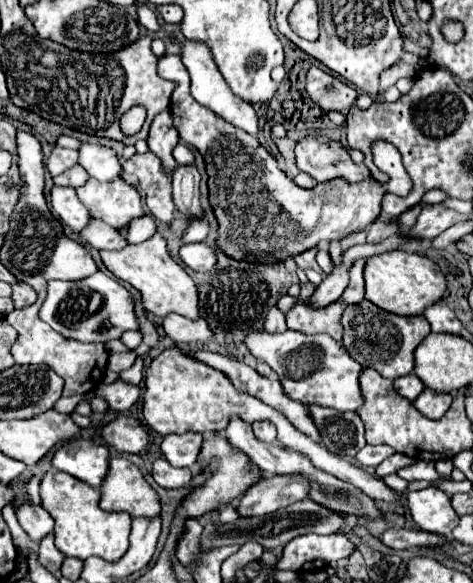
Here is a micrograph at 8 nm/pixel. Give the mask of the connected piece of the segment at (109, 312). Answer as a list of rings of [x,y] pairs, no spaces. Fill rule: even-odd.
[[[96,271],[92,277],[82,281],[50,281],[48,297],[40,309],[40,319],[62,337],[84,343],[106,343],[110,339],[120,339],[124,331],[138,327],[130,291],[102,271]]]

